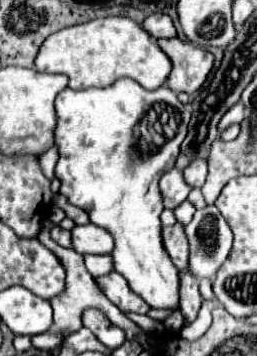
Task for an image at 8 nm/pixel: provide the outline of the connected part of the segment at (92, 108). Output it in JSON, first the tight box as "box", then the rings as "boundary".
{"box":[54,79,190,309],"boundary":[[[118,79],[116,83],[112,83],[110,87],[104,87],[104,89],[82,89],[82,91],[72,91],[72,89],[64,89],[58,93],[56,97],[56,129],[54,129],[54,145],[58,147],[58,153],[60,153],[60,159],[58,159],[58,165],[56,165],[56,177],[60,179],[60,195],[64,195],[72,205],[84,209],[88,215],[90,215],[90,221],[98,227],[104,227],[112,237],[114,237],[114,251],[112,251],[112,257],[114,257],[114,271],[118,271],[132,287],[132,291],[136,291],[150,307],[160,307],[160,309],[178,309],[178,287],[180,287],[180,279],[178,279],[178,269],[174,267],[174,263],[170,261],[170,255],[166,253],[164,249],[164,243],[162,243],[162,225],[160,225],[160,213],[164,211],[164,205],[162,205],[162,193],[160,193],[160,187],[158,187],[158,181],[160,177],[172,169],[176,165],[176,159],[180,155],[180,145],[186,137],[186,127],[188,127],[188,121],[190,121],[190,109],[186,105],[182,105],[176,97],[174,91],[170,91],[166,85],[154,89],[154,91],[148,91],[148,89],[142,89],[142,85],[130,81],[130,79]]]}

